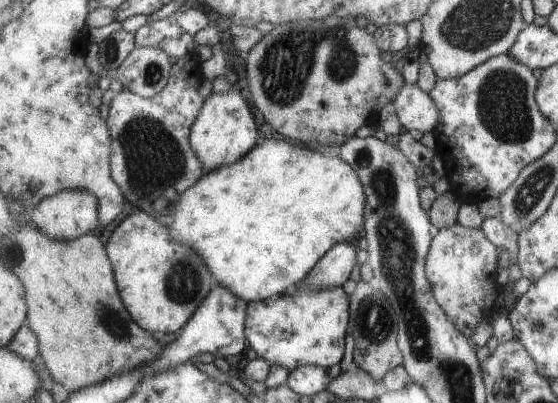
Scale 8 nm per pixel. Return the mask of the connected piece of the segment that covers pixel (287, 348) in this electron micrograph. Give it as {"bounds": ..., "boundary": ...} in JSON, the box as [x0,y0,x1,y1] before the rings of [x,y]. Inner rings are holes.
{"bounds":[246,283,351,371],"boundary":[[[303,283],[285,294],[265,298],[265,301],[250,301],[246,317],[248,347],[271,365],[282,365],[290,371],[307,364],[329,369],[341,363],[345,355],[351,315],[349,306],[349,294],[342,286],[314,290]]]}

